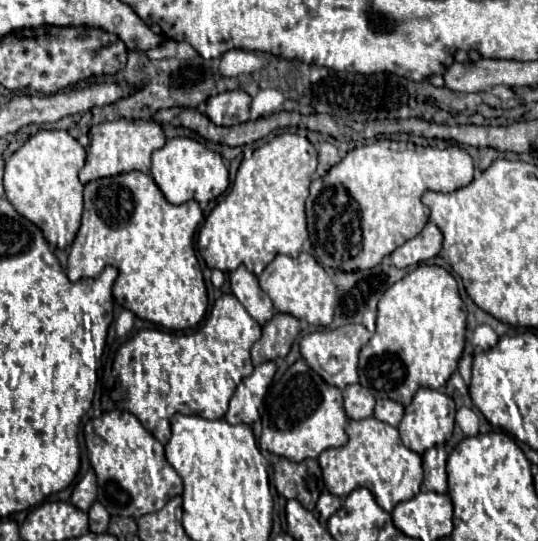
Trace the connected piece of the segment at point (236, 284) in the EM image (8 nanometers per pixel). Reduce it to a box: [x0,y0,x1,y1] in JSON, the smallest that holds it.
[230,267,274,325]

